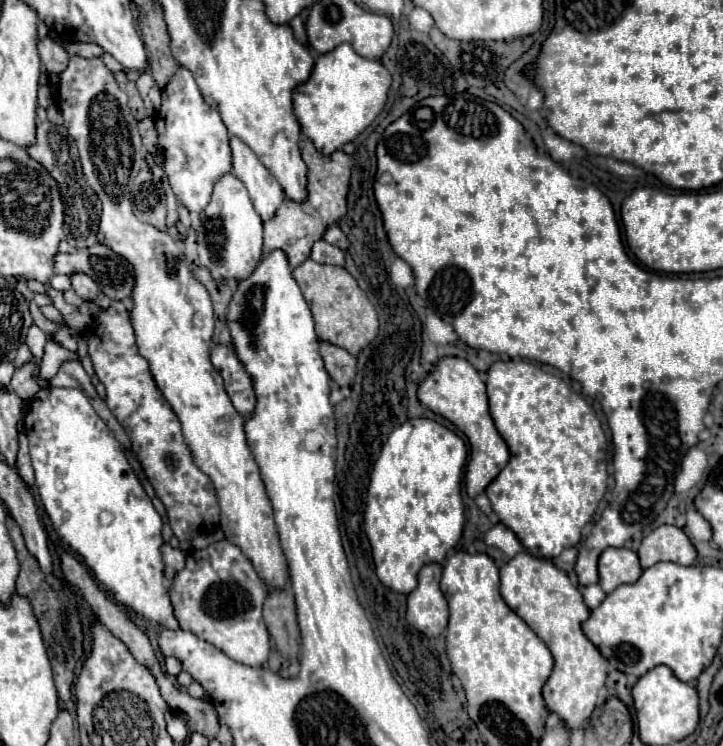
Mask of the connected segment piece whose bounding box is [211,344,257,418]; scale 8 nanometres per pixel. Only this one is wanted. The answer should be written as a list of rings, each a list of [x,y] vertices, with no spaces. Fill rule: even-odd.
[[[215,344],[211,348],[211,362],[219,370],[219,374],[225,380],[225,390],[235,406],[235,410],[251,418],[257,398],[255,398],[255,388],[249,372],[243,368],[239,358],[235,356],[235,348],[231,344]]]

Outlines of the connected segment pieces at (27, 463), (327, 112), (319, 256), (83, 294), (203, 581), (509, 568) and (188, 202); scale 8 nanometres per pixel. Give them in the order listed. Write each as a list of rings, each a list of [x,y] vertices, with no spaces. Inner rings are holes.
[[[21,432],[19,434],[19,454],[17,454],[17,470],[19,476],[25,480],[25,484],[33,486],[35,484],[35,476],[33,476],[33,466],[31,466],[31,458],[29,458],[29,446],[27,446],[27,436]]]
[[[351,44],[317,56],[311,78],[293,92],[295,116],[301,132],[323,154],[337,152],[343,144],[355,140],[383,110],[391,88],[391,74],[379,60],[359,56]]]
[[[325,240],[315,242],[313,252],[311,252],[311,260],[319,262],[319,264],[333,264],[333,266],[343,266],[345,264],[345,254],[337,248],[327,244]]]
[[[75,274],[75,276],[71,276],[71,282],[73,282],[73,290],[77,292],[79,298],[83,298],[87,302],[93,302],[97,298],[99,288],[93,282],[93,278],[89,278],[85,274]]]
[[[229,540],[191,552],[185,570],[175,576],[171,588],[171,604],[183,630],[207,640],[231,660],[255,668],[263,666],[271,652],[269,632],[263,622],[265,596],[267,588],[249,558]]]
[[[519,552],[501,566],[501,596],[553,654],[555,668],[543,688],[547,708],[559,714],[571,730],[583,726],[597,706],[599,690],[607,676],[607,660],[581,630],[581,624],[591,612],[579,588],[573,586],[567,572],[555,568],[551,562],[537,560],[529,552]]]
[[[179,68],[171,82],[161,92],[161,108],[155,116],[155,128],[159,134],[159,150],[165,156],[163,170],[169,178],[173,194],[181,206],[189,212],[203,212],[211,202],[215,180],[231,172],[231,146],[229,132],[219,112],[211,108],[187,68]]]

